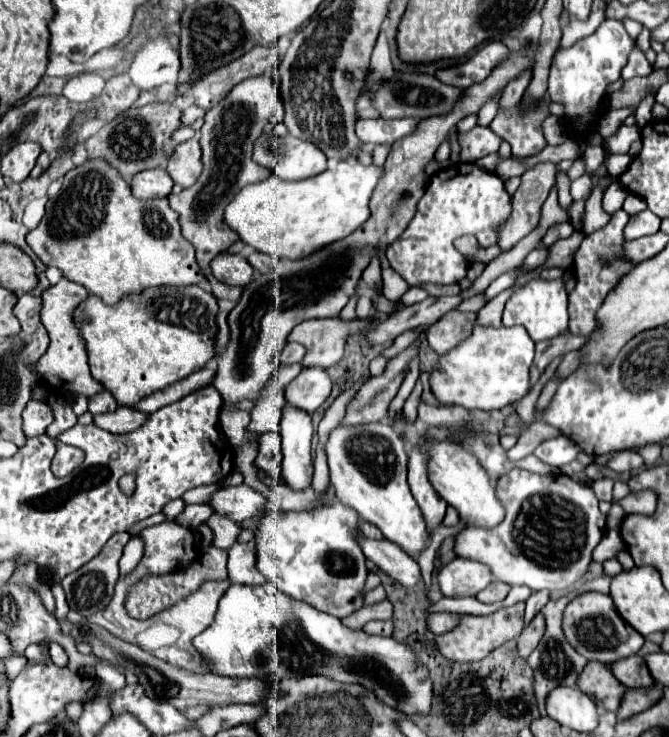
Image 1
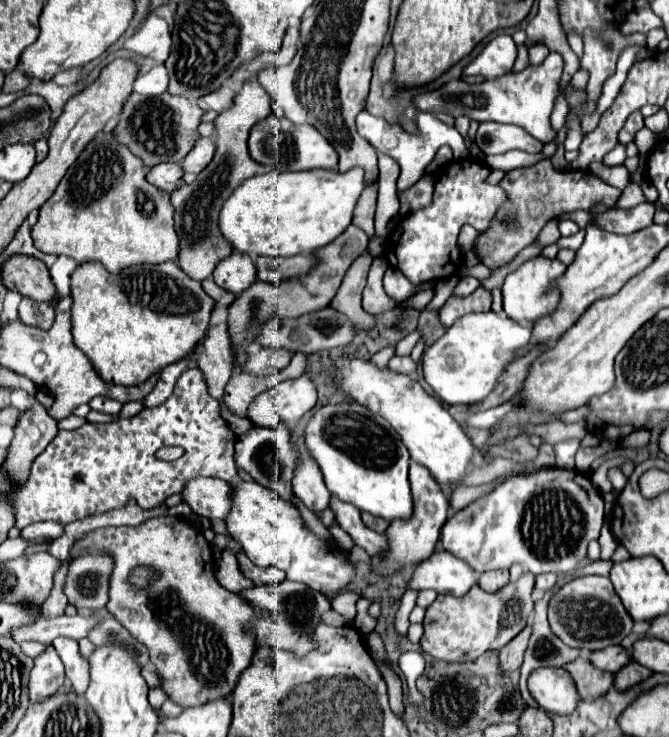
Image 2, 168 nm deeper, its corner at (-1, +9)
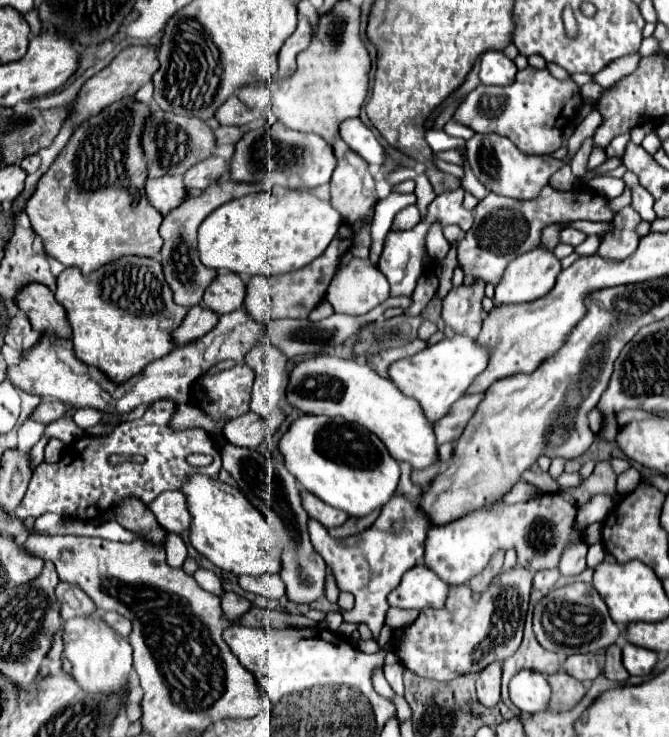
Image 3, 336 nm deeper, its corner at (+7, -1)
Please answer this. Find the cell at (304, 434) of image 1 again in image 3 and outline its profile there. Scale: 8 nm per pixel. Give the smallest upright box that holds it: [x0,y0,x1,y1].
[308,495,432,641]

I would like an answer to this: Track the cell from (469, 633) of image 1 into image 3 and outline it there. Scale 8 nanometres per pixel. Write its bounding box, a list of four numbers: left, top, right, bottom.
[394,567,532,681]

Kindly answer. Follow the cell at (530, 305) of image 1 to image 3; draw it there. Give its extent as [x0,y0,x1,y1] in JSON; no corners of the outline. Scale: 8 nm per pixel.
[494,247,560,303]

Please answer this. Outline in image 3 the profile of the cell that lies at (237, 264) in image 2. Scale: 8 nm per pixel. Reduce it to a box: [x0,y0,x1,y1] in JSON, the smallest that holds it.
[202,271,246,315]

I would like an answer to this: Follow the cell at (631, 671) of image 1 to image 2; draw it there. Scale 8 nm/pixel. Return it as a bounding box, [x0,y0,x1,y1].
[590,645,632,673]

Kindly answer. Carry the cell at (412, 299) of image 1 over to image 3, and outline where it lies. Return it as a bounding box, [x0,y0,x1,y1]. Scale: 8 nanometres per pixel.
[326,259,390,315]

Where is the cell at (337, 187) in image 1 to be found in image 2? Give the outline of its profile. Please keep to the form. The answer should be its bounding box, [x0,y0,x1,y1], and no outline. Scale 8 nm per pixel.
[220,169,364,257]

